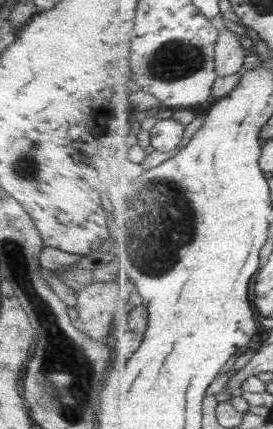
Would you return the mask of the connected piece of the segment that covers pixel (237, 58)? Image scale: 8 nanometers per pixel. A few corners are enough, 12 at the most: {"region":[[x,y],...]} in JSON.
{"region":[[224,28],[216,45],[218,76],[250,63],[239,35]]}

